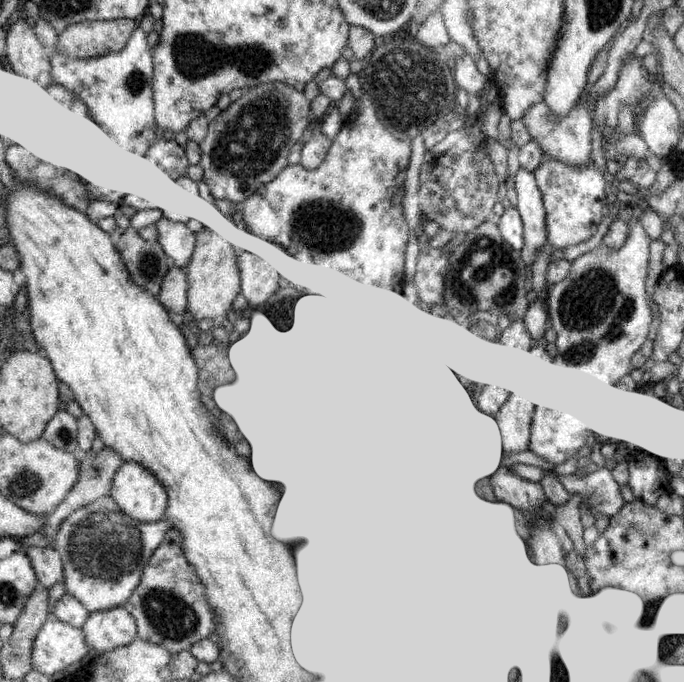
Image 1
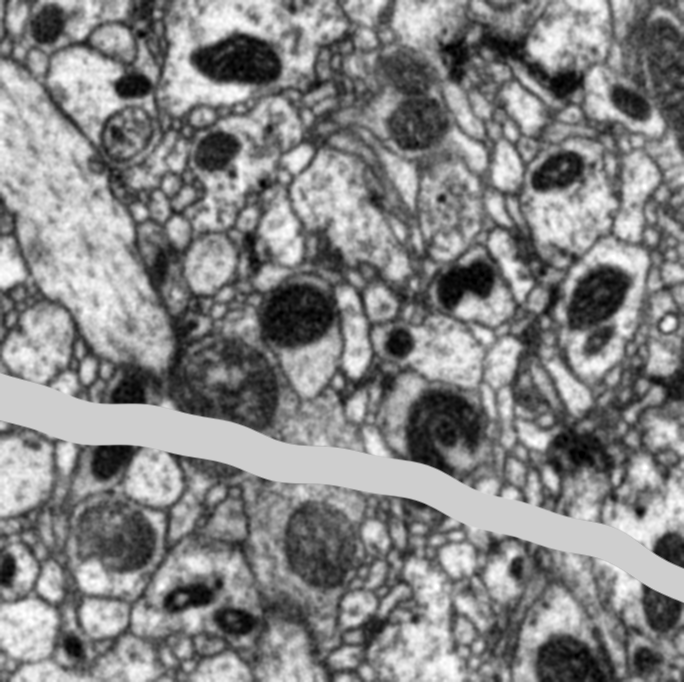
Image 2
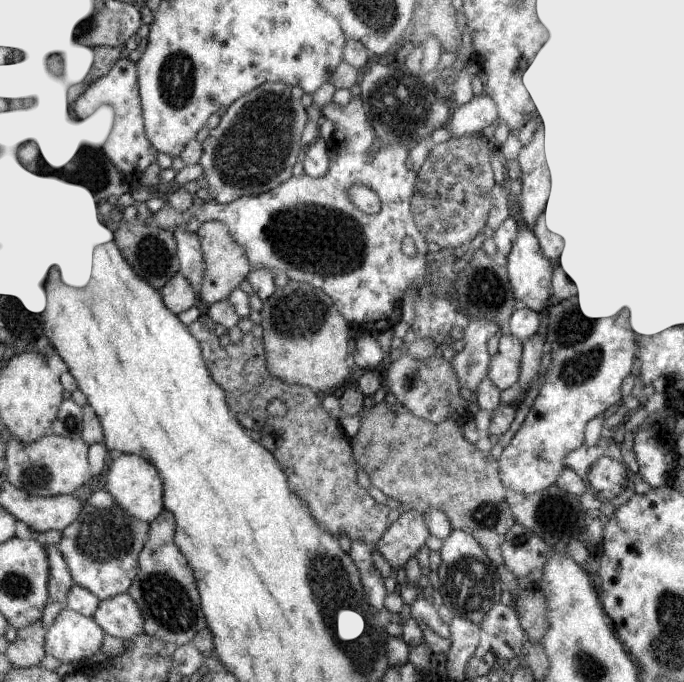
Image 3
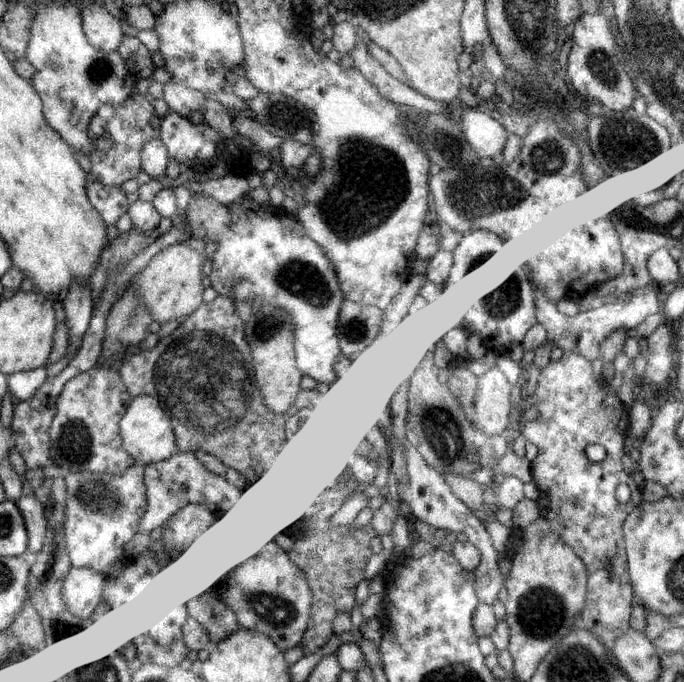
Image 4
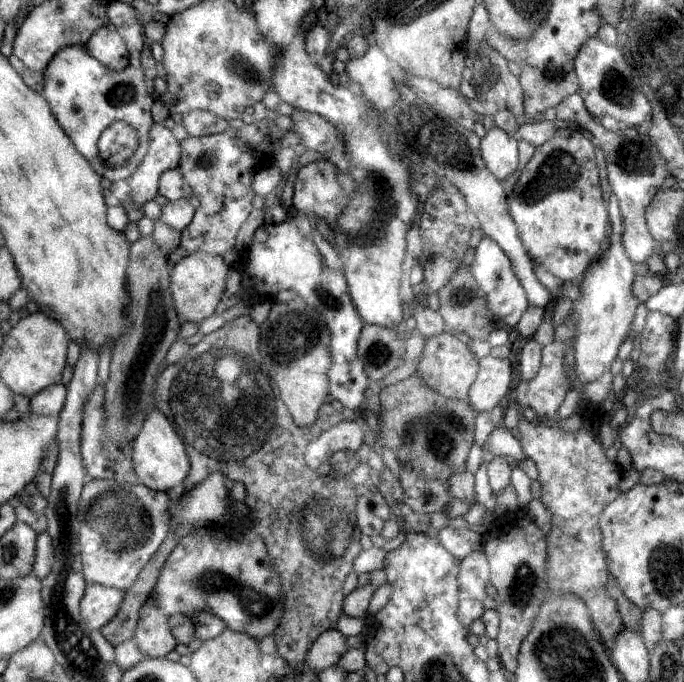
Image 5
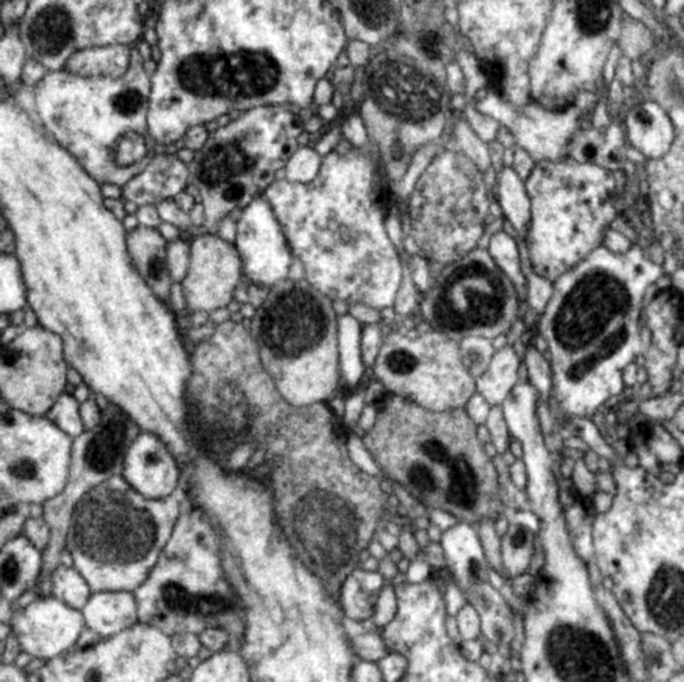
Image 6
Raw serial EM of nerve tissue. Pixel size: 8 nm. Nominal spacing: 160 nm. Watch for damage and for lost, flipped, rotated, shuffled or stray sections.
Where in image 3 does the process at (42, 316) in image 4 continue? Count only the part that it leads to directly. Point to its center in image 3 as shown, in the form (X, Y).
(28, 394)

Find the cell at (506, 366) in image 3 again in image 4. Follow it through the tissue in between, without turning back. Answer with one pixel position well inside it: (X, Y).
(490, 411)

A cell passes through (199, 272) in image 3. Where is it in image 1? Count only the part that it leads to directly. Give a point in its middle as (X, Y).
(177, 238)

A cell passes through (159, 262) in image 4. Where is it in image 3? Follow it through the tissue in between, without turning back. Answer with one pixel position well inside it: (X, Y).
(228, 263)

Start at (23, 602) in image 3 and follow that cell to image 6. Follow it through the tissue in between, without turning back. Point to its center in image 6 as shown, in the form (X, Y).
(19, 565)

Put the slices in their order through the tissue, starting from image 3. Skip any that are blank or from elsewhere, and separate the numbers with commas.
3, 1, 6, 2, 5, 4

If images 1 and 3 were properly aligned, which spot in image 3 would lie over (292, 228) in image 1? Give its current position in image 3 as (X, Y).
(289, 236)

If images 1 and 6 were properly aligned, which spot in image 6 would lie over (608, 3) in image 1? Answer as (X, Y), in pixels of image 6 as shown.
(602, 16)

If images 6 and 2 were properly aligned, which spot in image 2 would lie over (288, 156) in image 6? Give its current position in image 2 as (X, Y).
(292, 144)

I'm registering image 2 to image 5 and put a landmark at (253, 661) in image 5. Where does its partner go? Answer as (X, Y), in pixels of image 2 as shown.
(249, 673)

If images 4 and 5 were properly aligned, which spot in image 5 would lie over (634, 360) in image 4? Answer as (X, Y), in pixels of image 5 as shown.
(621, 344)

